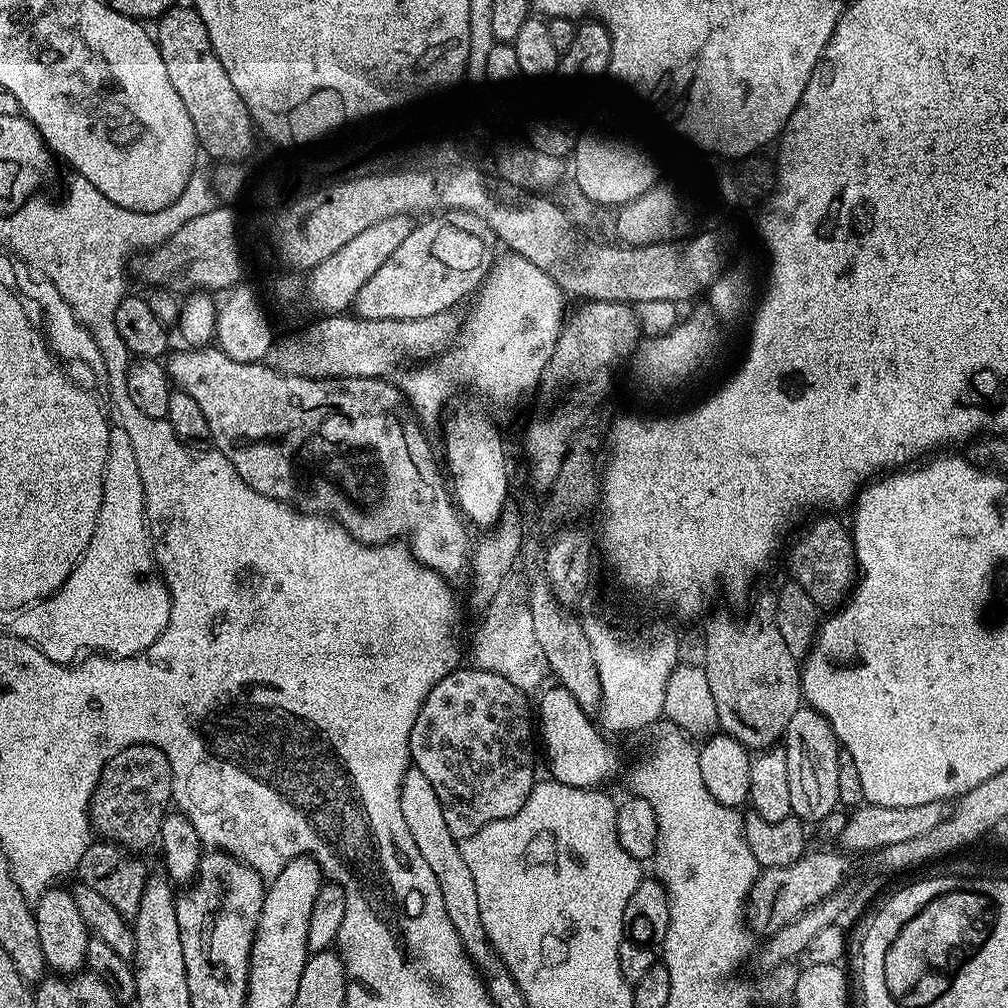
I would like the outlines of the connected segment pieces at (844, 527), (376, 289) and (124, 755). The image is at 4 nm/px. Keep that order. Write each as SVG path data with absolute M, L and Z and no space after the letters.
M822 514L818 520L804 532L804 537L788 552L788 568L792 571L791 579L802 590L814 598L817 607L832 610L843 605L856 587L858 569L856 551L847 523L842 524L832 514Z
M454 210L429 215L413 227L406 242L402 242L402 246L398 246L398 250L394 250L394 254L390 254L382 266L378 266L378 271L370 277L370 282L358 290L355 315L362 320L413 320L430 318L430 314L442 314L455 309L459 300L467 301L483 284L497 255L497 238L478 214Z
M132 744L126 750L122 750L118 754L114 754L114 758L110 758L110 762L104 764L104 769L100 775L98 786L92 795L92 805L88 808L90 823L97 837L103 838L105 841L118 844L121 848L132 854L140 854L143 848L148 848L157 843L160 839L160 827L164 821L166 813L169 811L170 805L174 800L174 777L172 775L172 763L169 762L167 754L161 748L156 748L152 744Z

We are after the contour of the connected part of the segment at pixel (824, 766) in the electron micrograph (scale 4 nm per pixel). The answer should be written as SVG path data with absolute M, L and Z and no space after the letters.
M801 706L786 726L782 746L786 750L786 771L790 777L790 806L792 815L805 822L822 822L837 811L838 754L840 739L834 734L830 722L818 710Z

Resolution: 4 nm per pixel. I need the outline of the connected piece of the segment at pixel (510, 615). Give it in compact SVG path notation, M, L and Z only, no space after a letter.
M513 570L502 580L490 603L483 611L484 616L470 648L469 665L488 673L500 674L511 685L522 689L525 694L537 691L549 677L549 662L543 647L539 645L534 629L534 618L528 600L530 576L521 570Z

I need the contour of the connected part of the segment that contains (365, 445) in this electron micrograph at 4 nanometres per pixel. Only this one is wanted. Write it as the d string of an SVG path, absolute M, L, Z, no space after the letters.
M188 346L183 350L185 352L174 353L175 351L173 351L167 357L166 367L169 380L179 391L190 394L190 398L194 398L194 402L198 402L202 414L206 414L206 426L210 426L215 451L232 463L234 470L238 470L240 477L255 492L271 500L280 500L283 504L290 504L301 512L331 518L336 523L341 524L359 544L375 546L405 540L407 547L412 550L412 555L416 557L416 561L426 568L431 568L439 576L453 578L452 576L460 576L463 572L465 575L470 564L470 544L468 548L468 532L464 529L465 519L461 516L453 497L450 495L450 488L442 475L441 465L438 460L438 465L436 465L436 460L432 457L432 448L428 445L427 438L424 437L425 429L418 423L408 401L404 398L403 391L397 385L395 388L391 384L393 382L391 379L341 378L338 380L311 380L305 376L283 376L264 362L255 364L234 362L234 358L230 358L221 348L215 346L205 346L203 348Z

